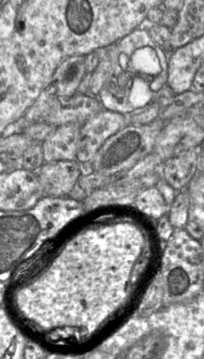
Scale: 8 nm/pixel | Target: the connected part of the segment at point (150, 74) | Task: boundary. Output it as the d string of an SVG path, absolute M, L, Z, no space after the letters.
M139 27L115 44L108 46L107 56L111 61L110 73L98 96L96 96L98 97L102 108L118 112L126 116L145 111L149 107L149 104L146 104L143 107L135 108L130 103L133 78L141 77L147 82L147 85L149 85L160 74L161 70L166 70L167 79L168 52L161 48L151 38L147 27Z

